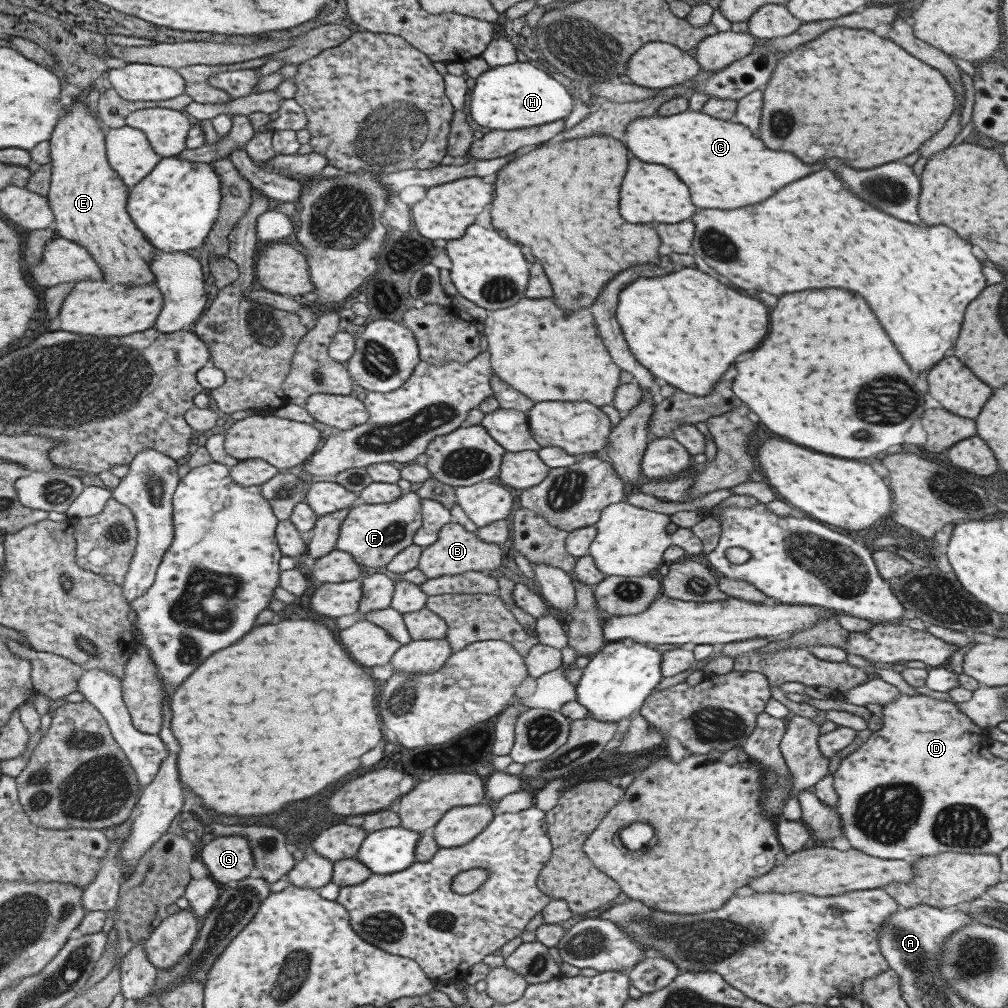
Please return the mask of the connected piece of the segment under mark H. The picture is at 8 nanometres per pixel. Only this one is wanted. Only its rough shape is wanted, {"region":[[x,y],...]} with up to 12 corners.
{"region":[[489,67],[469,116],[490,130],[565,119],[573,100],[545,70]]}

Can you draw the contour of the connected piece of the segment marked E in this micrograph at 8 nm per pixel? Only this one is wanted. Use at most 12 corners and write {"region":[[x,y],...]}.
{"region":[[81,99],[49,138],[55,236],[103,281],[155,283],[153,247]]}

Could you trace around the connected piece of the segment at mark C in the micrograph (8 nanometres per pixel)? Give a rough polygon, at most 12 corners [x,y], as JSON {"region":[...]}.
{"region":[[699,111],[641,116],[624,148],[699,208],[761,202],[821,164]]}

